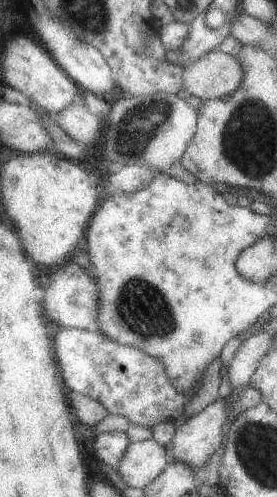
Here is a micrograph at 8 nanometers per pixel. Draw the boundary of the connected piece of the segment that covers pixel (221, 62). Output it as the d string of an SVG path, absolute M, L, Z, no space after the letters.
M220 50L203 53L183 69L181 87L201 100L231 95L243 81L243 67L231 54Z

